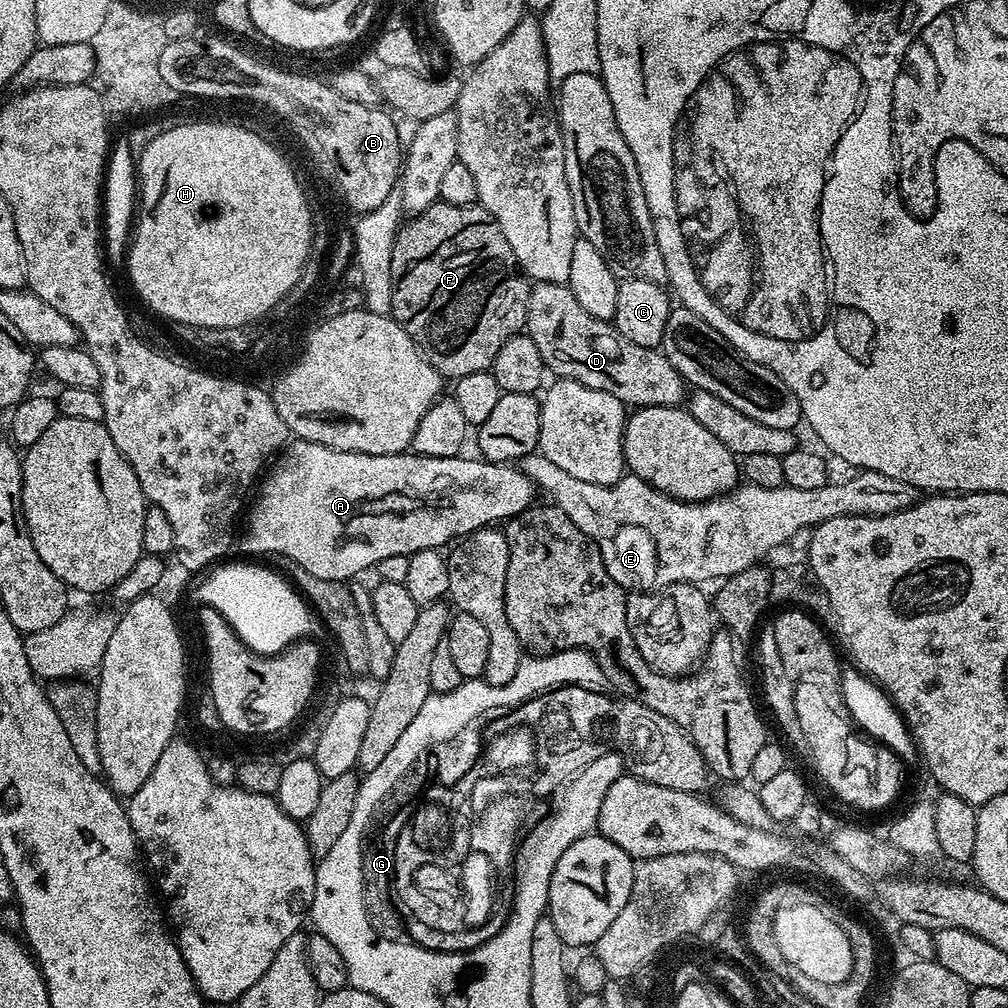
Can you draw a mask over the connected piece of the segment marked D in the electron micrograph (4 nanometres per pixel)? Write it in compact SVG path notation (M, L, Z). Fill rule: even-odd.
M567 284L531 285L526 334L534 338L545 369L553 377L614 394L625 406L671 408L685 399L685 377L663 351L634 346L609 321L586 314Z

